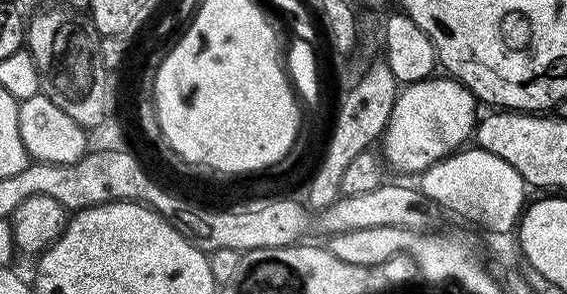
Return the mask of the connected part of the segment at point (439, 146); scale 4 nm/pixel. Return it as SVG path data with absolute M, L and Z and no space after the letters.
M449 76L438 77L405 85L399 91L382 135L383 159L395 173L421 175L428 167L463 147L475 133L478 123L475 96L460 81Z

